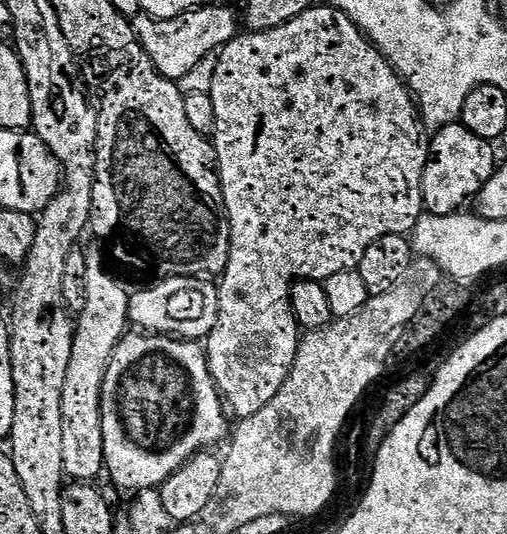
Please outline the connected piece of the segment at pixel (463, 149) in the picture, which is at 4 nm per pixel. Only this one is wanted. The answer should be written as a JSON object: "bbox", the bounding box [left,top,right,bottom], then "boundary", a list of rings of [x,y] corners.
{"bbox":[421,122,486,216],"boundary":[[[459,122],[442,124],[434,132],[437,133],[429,144],[429,161],[421,172],[421,200],[429,216],[452,216],[483,183],[486,145]]]}

